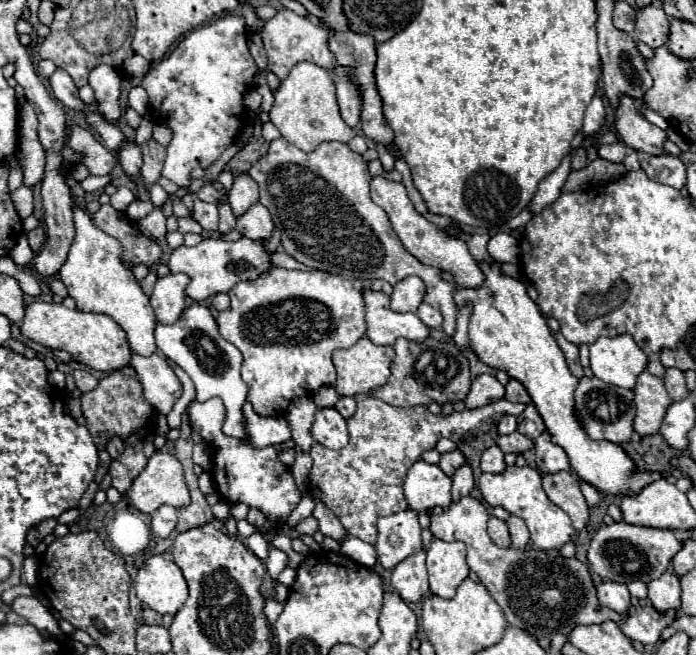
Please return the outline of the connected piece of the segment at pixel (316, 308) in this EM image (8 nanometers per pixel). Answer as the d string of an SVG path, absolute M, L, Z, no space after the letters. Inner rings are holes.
M272 266L256 280L238 282L230 290L232 306L218 314L216 322L220 336L232 342L244 356L242 380L248 384L248 400L260 416L282 416L292 398L312 396L320 386L336 382L336 370L330 360L332 350L350 348L366 334L364 294L366 286L360 280L348 280L336 274L318 270L286 270Z

